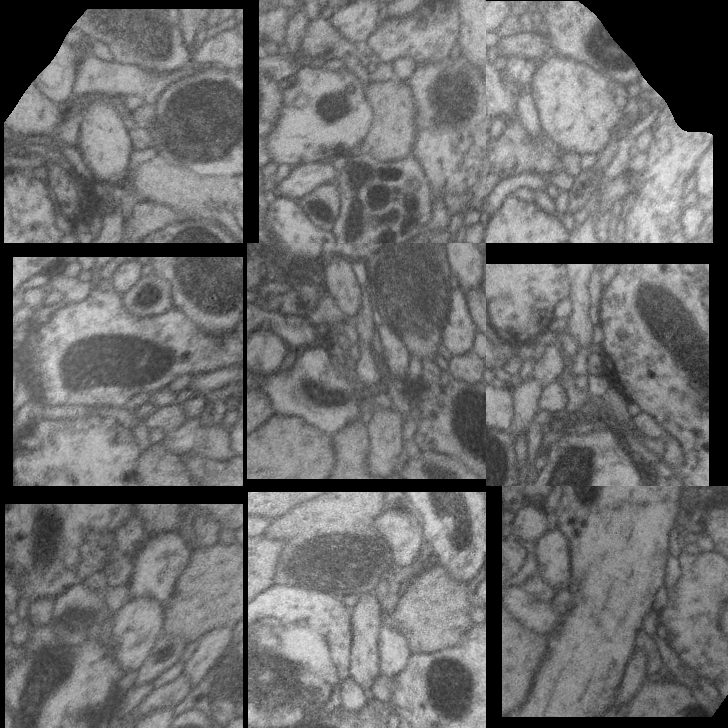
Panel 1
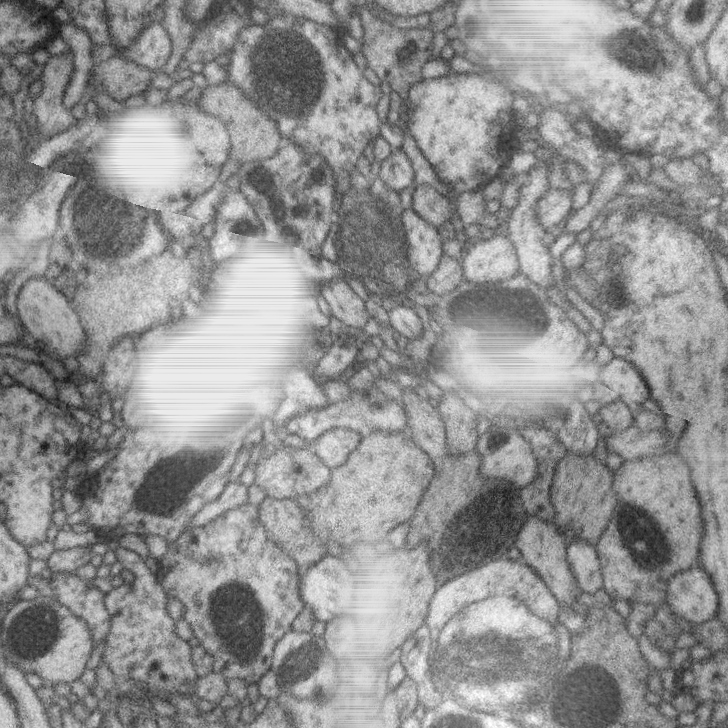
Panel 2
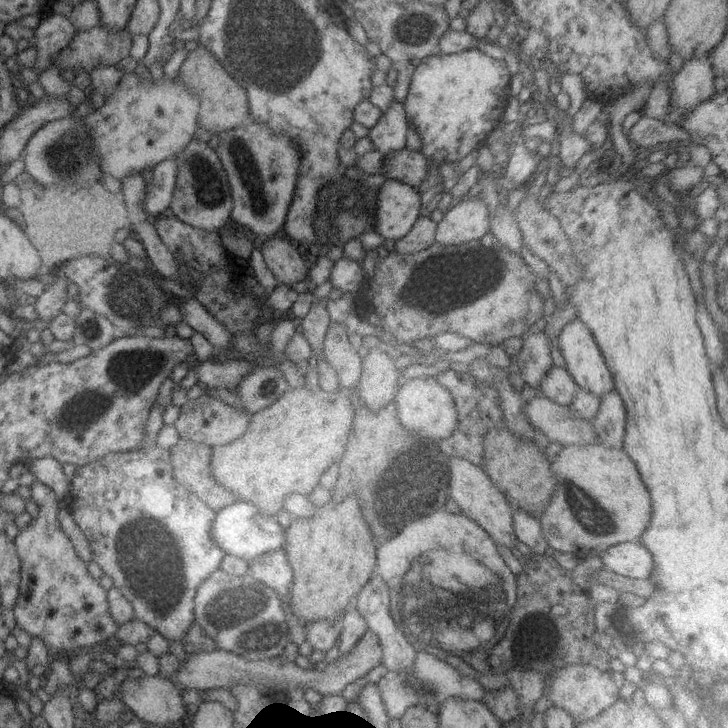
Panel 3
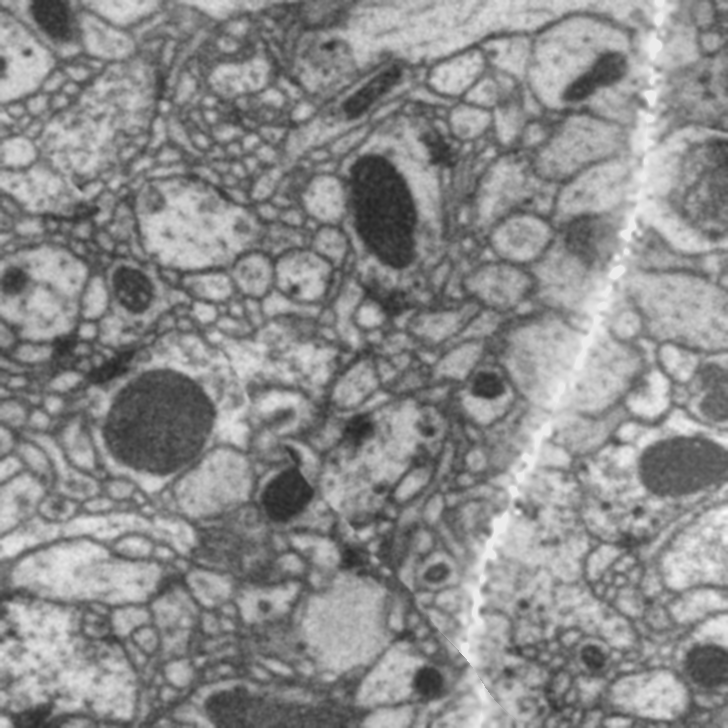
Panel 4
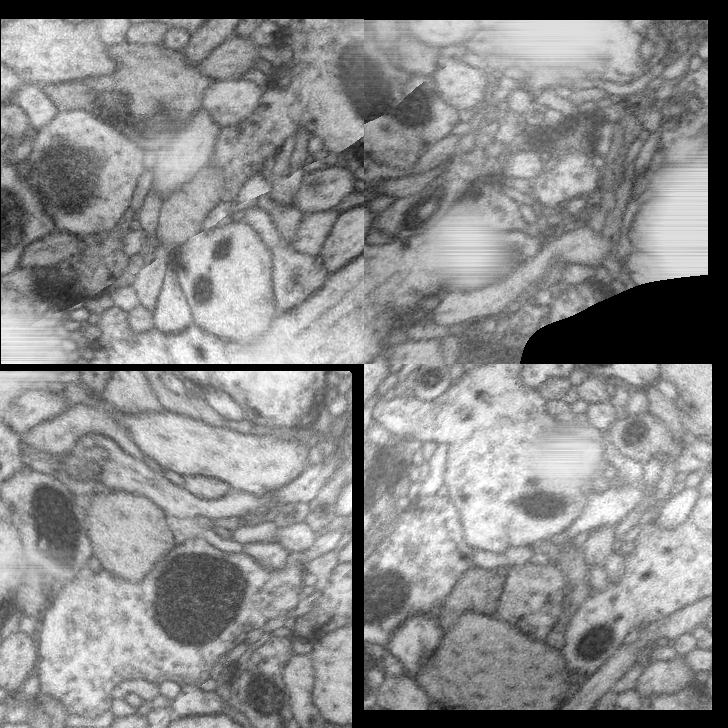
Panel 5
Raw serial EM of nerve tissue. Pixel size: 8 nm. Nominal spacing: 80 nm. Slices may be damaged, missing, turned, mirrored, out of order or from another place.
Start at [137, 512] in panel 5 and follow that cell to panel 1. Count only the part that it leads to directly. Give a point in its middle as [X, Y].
[392, 134]

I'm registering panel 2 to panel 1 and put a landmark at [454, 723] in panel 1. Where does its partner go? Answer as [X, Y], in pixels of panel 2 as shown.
[672, 564]

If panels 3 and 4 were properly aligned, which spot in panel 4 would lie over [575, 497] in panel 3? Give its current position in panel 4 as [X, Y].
[582, 85]

